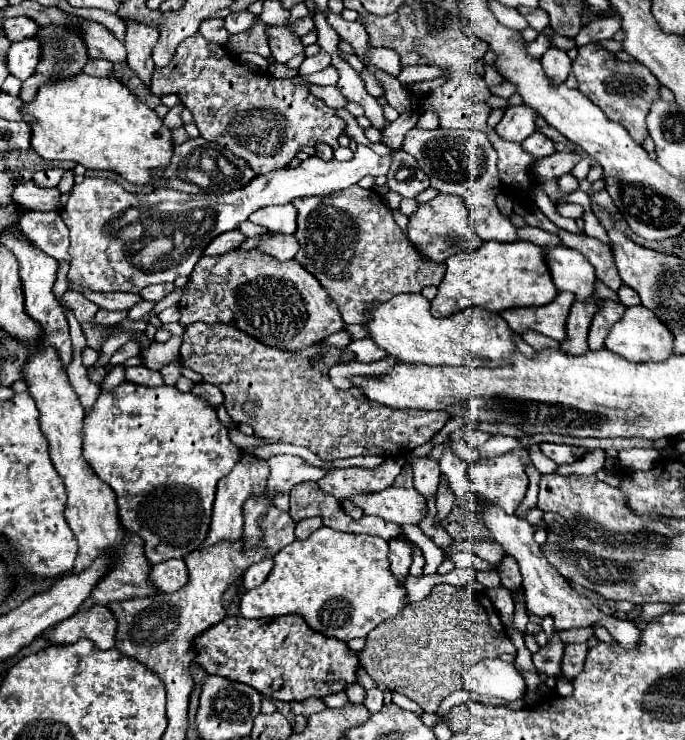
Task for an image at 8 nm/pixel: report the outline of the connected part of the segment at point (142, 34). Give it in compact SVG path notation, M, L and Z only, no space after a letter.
M125 20L125 48L127 48L127 64L139 74L139 78L149 84L155 64L151 60L151 50L159 40L159 30L139 20Z

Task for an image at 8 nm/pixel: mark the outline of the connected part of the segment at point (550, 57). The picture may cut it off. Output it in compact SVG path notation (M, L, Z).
M549 48L541 56L541 66L545 70L545 76L553 84L563 84L561 78L567 80L569 72L571 72L571 60L569 60L569 56L563 50L557 50L557 48Z

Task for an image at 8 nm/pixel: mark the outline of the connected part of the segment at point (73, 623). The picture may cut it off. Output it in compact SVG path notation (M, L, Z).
M93 606L87 612L73 614L71 618L59 622L45 636L55 644L73 644L79 638L89 638L101 650L115 648L117 618L107 606Z

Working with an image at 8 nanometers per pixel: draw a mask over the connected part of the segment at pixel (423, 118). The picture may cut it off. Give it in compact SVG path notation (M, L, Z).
M423 112L423 114L419 114L419 120L417 120L417 124L415 124L415 128L423 128L423 130L433 130L433 128L437 128L439 124L437 124L437 114L433 114L433 112Z

